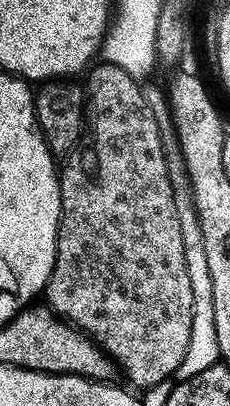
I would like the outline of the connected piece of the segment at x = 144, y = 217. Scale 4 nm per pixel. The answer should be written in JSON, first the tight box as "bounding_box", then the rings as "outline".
{"bounding_box":[44,63,193,390],"outline":[[[105,63],[95,64],[90,73],[90,97],[88,93],[88,124],[82,134],[77,149],[69,154],[65,162],[66,170],[60,173],[62,187],[62,217],[58,220],[58,250],[54,256],[54,270],[44,290],[44,301],[49,308],[65,319],[75,329],[82,330],[86,336],[106,350],[115,366],[123,373],[135,390],[150,389],[161,381],[170,381],[177,367],[183,362],[191,338],[193,293],[188,277],[188,263],[185,262],[184,240],[180,229],[180,219],[173,202],[173,184],[169,179],[167,166],[168,153],[162,150],[162,133],[158,130],[158,121],[154,118],[155,106],[149,105],[142,94],[142,85],[120,67]]]}

